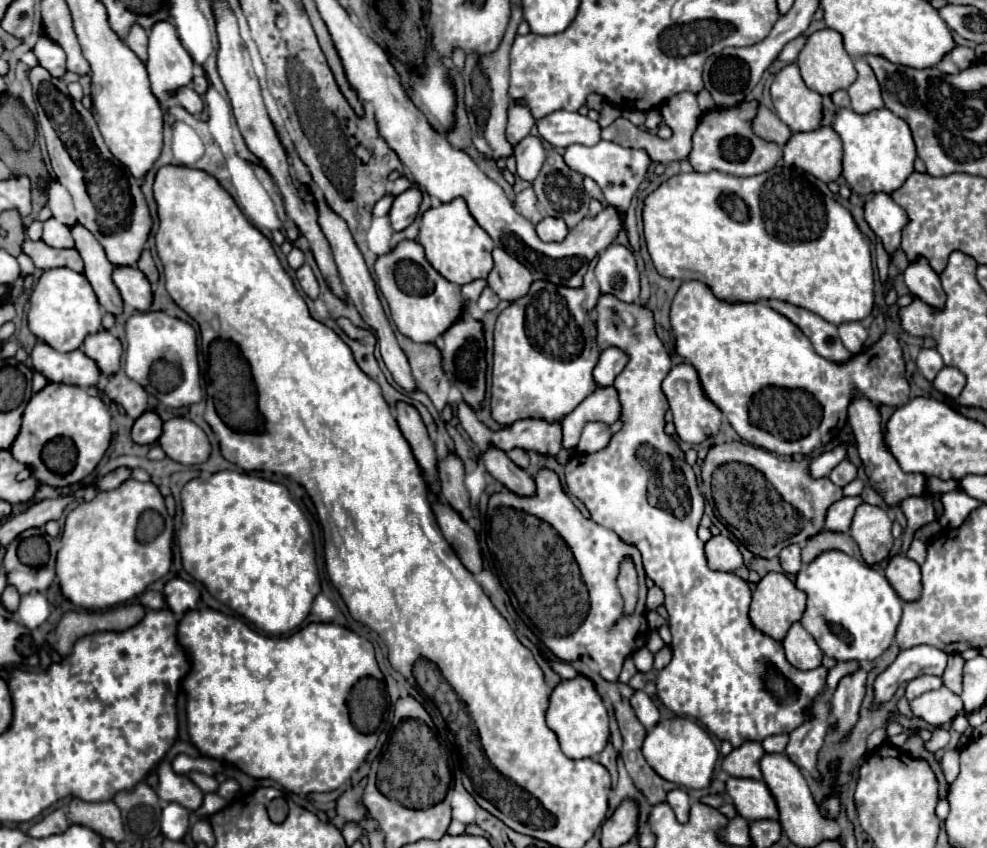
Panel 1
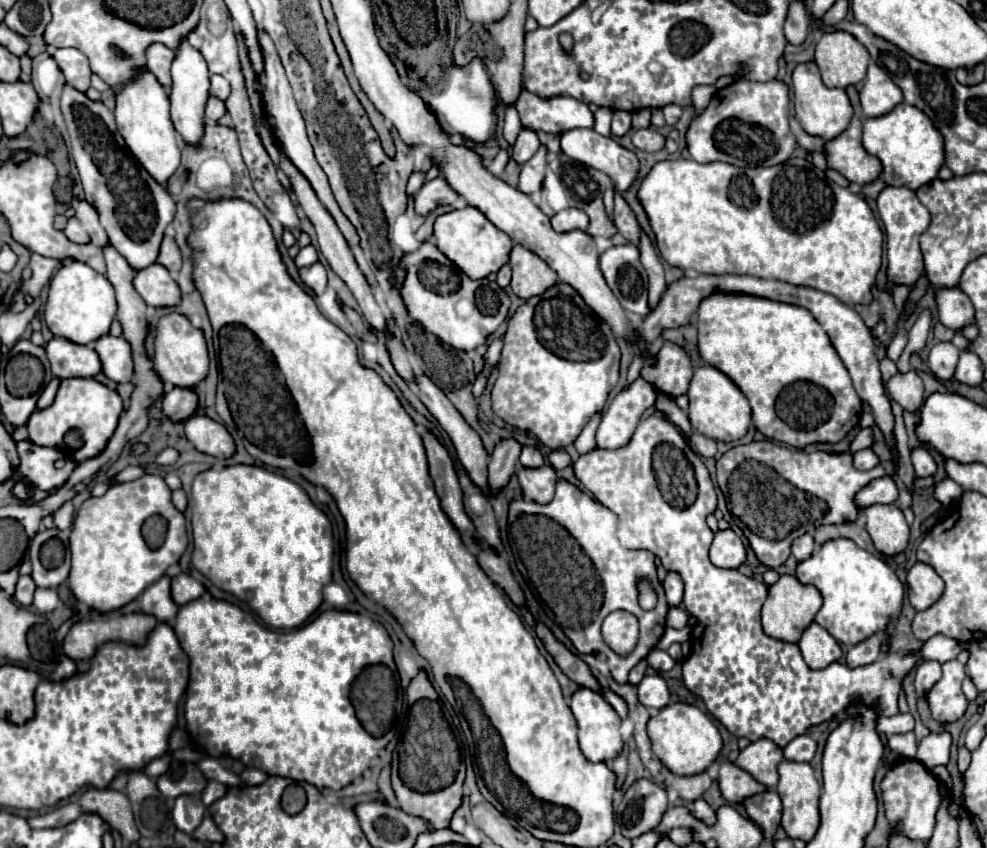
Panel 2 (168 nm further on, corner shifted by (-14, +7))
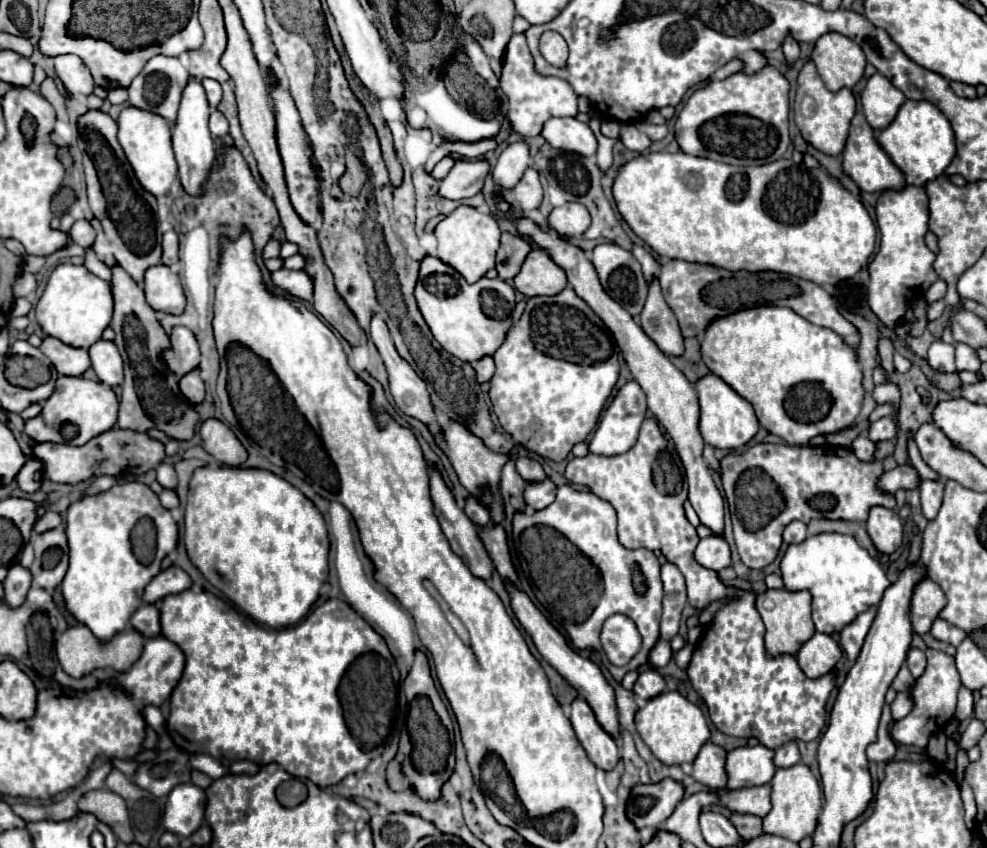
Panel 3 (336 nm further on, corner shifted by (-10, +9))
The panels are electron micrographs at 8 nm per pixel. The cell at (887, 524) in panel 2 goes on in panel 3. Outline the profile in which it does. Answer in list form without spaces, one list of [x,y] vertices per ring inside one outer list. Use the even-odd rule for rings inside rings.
[[[872,507],[866,521],[866,529],[880,553],[890,555],[902,545],[904,539],[902,521],[894,509]]]

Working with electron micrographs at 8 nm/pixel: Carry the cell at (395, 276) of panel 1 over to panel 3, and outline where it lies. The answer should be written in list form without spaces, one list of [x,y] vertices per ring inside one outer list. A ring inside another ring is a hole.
[[[426,255],[422,259],[420,279],[414,295],[434,339],[442,345],[444,351],[468,363],[484,355],[492,355],[498,345],[502,345],[512,325],[510,315],[516,303],[514,289],[506,281],[500,283],[500,279],[482,277],[474,285],[470,285],[456,269],[442,263],[438,257]]]

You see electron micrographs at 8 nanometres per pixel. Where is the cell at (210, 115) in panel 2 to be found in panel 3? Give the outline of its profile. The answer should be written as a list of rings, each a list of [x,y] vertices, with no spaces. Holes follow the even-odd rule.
[[[218,109],[210,113],[210,131],[214,137],[224,137],[228,133],[228,121]]]

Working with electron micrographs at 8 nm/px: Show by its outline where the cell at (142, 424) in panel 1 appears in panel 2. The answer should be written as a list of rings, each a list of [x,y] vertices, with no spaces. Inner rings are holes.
[[[174,387],[162,399],[162,413],[172,421],[182,421],[192,417],[196,407],[198,407],[198,395],[194,393],[194,389]]]

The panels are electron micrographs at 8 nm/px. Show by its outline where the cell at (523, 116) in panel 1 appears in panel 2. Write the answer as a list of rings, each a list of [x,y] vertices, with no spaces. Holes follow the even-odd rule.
[[[524,129],[518,135],[518,139],[516,139],[516,143],[514,143],[512,151],[510,151],[510,159],[516,161],[518,165],[522,165],[538,151],[538,147],[540,147],[540,141],[538,141],[536,133],[530,131],[530,129]]]

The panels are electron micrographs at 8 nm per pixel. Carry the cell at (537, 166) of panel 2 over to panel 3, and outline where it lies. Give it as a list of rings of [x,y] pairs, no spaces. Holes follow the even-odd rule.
[[[528,167],[512,191],[514,191],[514,197],[516,197],[522,211],[536,209],[542,201],[542,187],[540,187],[538,171],[534,167]]]

